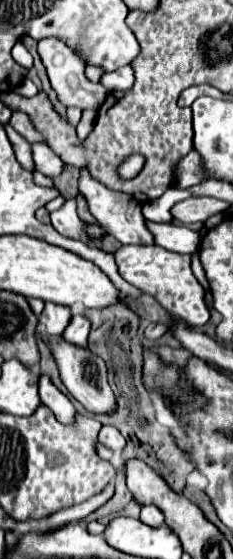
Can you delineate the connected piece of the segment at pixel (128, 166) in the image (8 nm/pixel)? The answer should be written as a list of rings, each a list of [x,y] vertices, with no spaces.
[[[139,153],[129,155],[129,157],[125,157],[125,159],[121,161],[121,165],[117,167],[117,175],[119,175],[121,179],[133,179],[133,177],[139,175],[139,171],[143,169],[143,165],[145,165],[145,157],[143,157],[143,155],[139,155]]]

